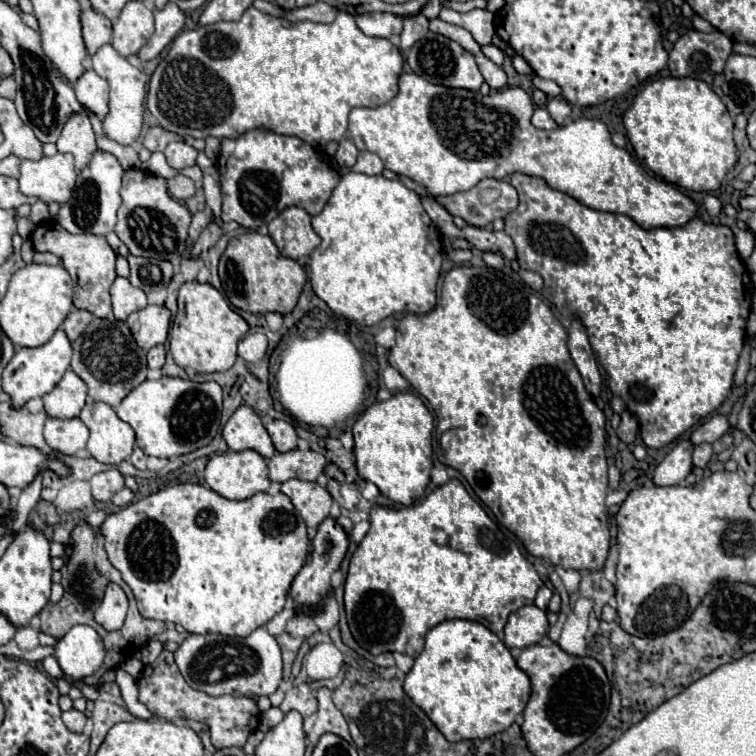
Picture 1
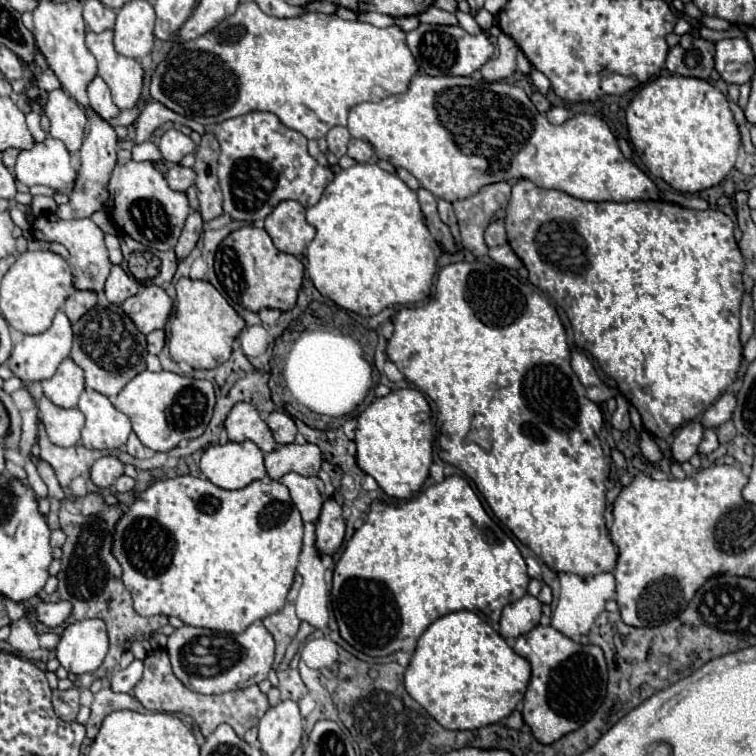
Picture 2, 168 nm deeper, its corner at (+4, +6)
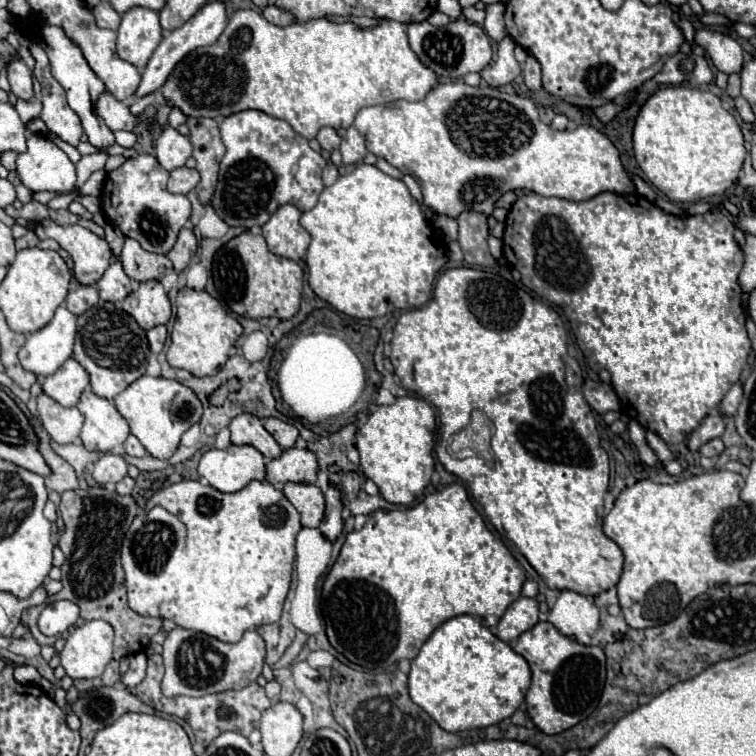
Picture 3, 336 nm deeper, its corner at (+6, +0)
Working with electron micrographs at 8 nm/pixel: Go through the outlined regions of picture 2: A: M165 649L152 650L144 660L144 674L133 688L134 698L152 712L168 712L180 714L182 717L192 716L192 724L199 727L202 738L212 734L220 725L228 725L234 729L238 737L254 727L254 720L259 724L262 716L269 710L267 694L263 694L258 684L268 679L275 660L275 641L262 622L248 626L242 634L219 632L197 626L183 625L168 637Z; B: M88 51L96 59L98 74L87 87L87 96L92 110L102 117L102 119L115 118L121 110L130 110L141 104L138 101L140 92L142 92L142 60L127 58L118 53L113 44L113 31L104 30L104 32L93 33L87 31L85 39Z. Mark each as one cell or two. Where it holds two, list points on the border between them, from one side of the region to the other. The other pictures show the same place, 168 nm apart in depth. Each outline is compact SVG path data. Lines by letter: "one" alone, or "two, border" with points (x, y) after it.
A: two, border (165, 648), (173, 673), (194, 691), (205, 694), (218, 694), (252, 684), (257, 685)
B: two, border (96, 75), (106, 84), (110, 90), (111, 100), (120, 110)

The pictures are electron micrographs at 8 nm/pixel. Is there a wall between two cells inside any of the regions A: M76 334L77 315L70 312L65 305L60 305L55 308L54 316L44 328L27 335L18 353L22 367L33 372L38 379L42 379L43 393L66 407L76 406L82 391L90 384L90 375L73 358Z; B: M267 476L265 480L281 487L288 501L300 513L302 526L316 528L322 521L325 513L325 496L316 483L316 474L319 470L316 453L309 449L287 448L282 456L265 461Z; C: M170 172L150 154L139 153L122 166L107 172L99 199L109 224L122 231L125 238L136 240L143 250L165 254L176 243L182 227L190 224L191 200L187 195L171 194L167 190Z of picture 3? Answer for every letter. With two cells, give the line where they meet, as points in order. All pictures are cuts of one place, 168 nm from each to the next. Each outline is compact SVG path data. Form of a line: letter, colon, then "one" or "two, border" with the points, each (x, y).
A: two, border (72, 357), (68, 357), (52, 373), (41, 378)
B: two, border (314, 484), (286, 481), (280, 486)
C: one

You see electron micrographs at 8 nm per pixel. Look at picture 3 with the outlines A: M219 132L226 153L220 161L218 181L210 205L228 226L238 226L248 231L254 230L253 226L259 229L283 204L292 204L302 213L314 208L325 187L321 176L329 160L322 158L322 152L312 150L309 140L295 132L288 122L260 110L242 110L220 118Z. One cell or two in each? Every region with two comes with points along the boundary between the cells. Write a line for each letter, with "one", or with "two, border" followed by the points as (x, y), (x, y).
A: one

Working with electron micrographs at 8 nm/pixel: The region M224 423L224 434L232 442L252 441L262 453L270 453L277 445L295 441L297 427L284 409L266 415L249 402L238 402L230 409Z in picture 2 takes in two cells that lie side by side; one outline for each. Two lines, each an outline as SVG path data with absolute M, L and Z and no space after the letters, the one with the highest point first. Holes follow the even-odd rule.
M238 402L230 409L224 423L224 434L232 442L252 441L262 453L273 452L277 447L274 435L262 413L249 402Z
M286 410L272 411L264 415L264 419L268 427L270 427L277 445L294 443L297 427L294 418Z

